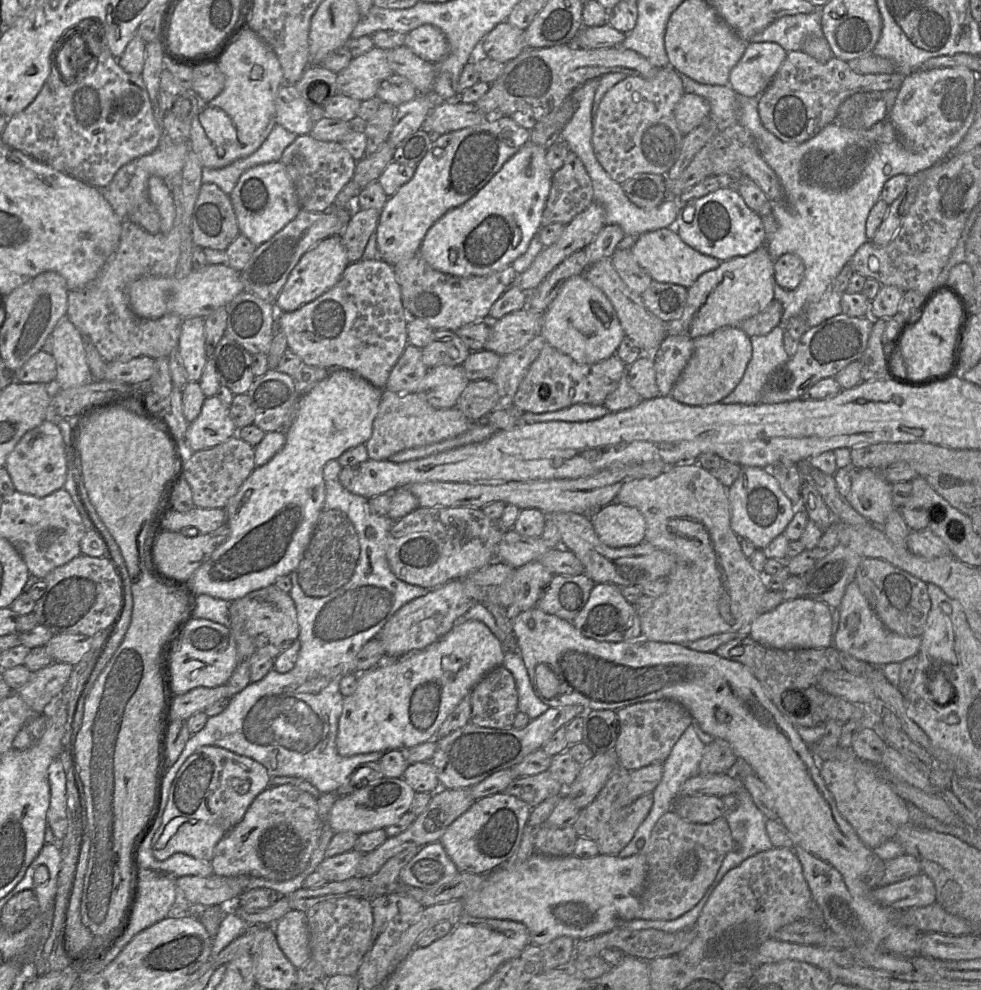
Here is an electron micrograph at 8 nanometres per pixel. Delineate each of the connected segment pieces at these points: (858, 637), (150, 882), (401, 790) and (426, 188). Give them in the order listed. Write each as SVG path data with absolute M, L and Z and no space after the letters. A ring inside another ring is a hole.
M856 580L846 587L838 611L839 624L833 638L833 647L836 650L878 667L889 663L901 663L919 653L920 637L903 637L890 631L870 607Z
M157 873L156 876L149 879L140 879L128 921L123 930L117 935L122 940L111 949L112 960L138 933L175 913L175 907L178 907L179 901L179 893L176 886L177 878L180 877Z
M381 778L350 794L340 796L329 814L329 825L333 832L353 832L360 834L385 829L396 823L410 810L416 792L402 778Z
M495 116L472 127L452 131L434 139L426 156L416 166L412 179L387 199L376 228L377 247L382 260L394 266L417 255L429 229L449 210L457 208L482 189L502 166L530 141L531 131L508 116Z

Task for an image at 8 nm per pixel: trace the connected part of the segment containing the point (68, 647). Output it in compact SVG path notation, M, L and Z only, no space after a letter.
M56 634L44 646L53 662L76 665L90 650L92 637L82 634Z

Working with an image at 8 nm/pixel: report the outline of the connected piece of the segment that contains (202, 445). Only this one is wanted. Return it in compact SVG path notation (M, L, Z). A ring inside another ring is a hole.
M216 396L207 397L199 416L189 424L184 448L187 453L194 453L215 447L237 434L238 429L230 417L229 407Z

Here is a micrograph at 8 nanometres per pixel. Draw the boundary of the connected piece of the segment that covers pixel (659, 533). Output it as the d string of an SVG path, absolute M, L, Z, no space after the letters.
M696 462L671 466L655 478L636 479L624 484L616 501L635 507L646 522L644 541L674 556L676 564L667 580L667 589L640 616L641 636L649 641L683 644L711 635L746 631L760 615L766 588L765 576L757 572L743 554L738 536L730 527L728 488Z

